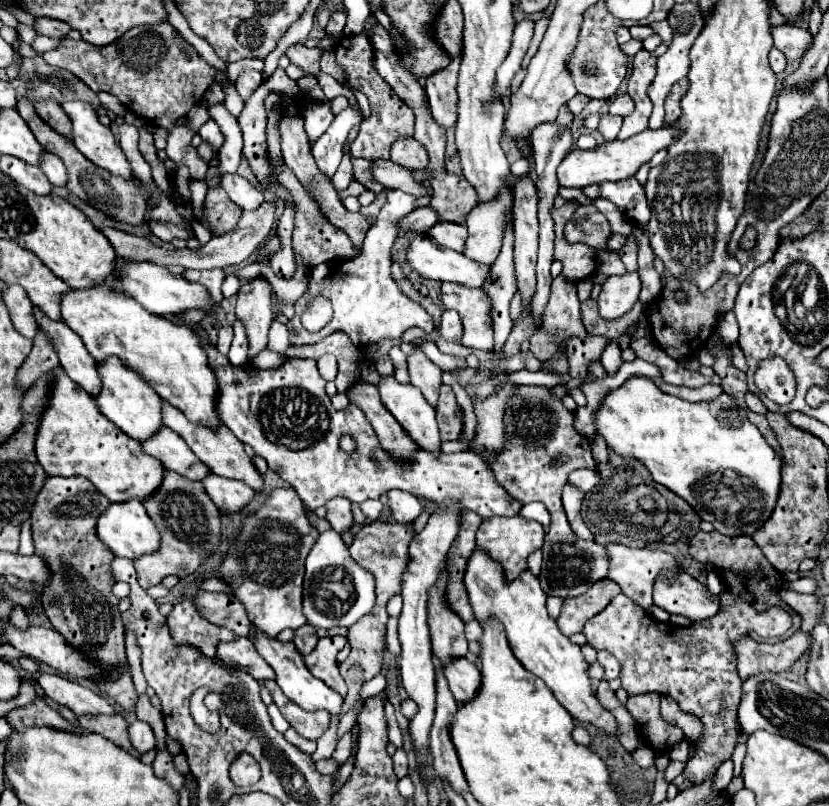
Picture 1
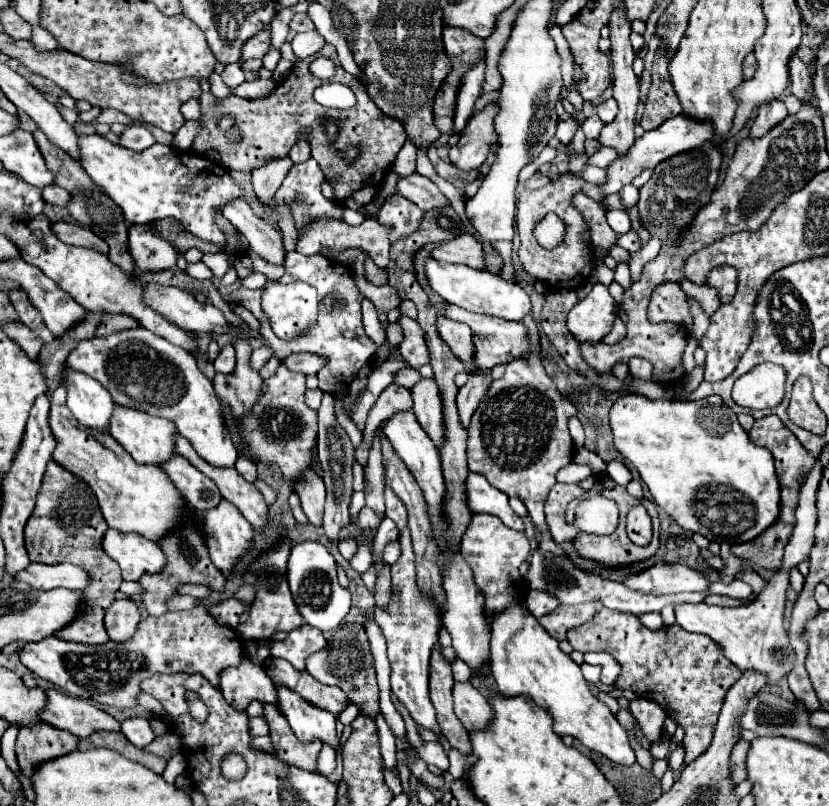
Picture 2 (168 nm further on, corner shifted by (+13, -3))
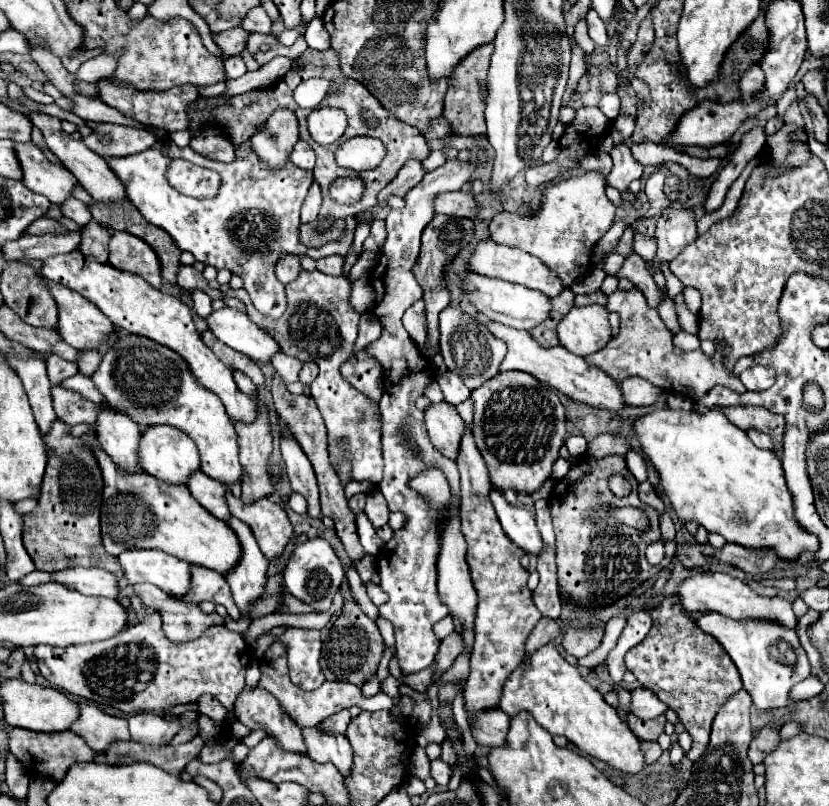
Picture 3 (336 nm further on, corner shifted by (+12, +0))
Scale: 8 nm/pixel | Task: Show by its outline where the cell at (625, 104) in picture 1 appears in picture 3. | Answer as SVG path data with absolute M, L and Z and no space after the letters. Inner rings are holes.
M604 94L602 100L600 100L600 104L598 104L598 108L600 108L610 120L614 120L614 118L620 114L620 98L618 98L618 94Z

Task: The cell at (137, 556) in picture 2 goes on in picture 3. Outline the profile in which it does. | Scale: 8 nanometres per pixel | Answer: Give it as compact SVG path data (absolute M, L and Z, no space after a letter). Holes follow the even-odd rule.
M130 550L118 556L130 584L154 584L170 596L184 598L190 588L190 566L160 550Z

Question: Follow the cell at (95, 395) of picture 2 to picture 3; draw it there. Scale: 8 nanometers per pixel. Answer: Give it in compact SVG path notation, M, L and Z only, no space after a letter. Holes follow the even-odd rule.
M100 406L100 414L96 420L96 438L102 450L112 458L112 462L130 472L144 472L142 464L138 464L138 424L130 420L124 412L108 410Z

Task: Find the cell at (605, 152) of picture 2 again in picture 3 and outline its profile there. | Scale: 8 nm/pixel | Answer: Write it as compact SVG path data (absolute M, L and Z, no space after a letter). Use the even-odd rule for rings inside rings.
M586 172L552 184L542 194L542 208L536 216L524 218L510 212L500 212L490 222L492 240L504 246L516 246L558 272L562 282L570 286L574 280L586 276L592 268L592 250L596 242L614 224L616 208L606 198L604 178L598 172Z

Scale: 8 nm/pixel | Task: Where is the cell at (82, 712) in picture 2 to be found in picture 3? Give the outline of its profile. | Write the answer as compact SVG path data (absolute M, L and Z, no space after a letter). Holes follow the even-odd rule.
M86 702L80 704L80 718L74 722L72 732L82 736L96 752L104 752L112 742L130 740L126 718L110 716Z

